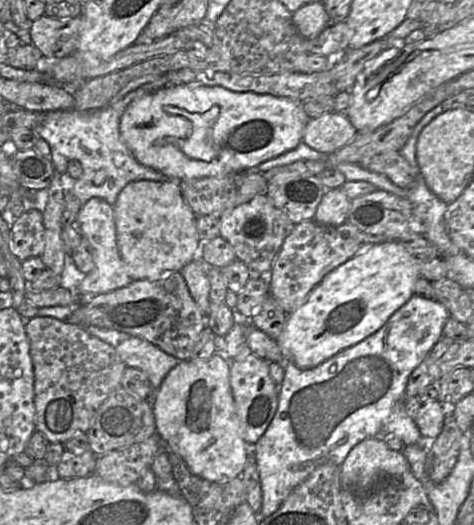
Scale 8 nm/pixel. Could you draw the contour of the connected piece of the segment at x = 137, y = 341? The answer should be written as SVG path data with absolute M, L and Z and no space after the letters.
M91 325L82 328L111 345L126 366L140 369L147 375L150 382L148 400L151 405L167 373L181 362L143 338Z

